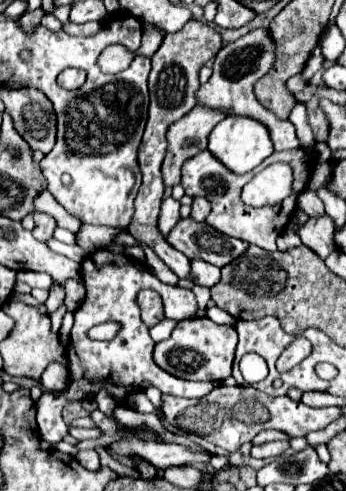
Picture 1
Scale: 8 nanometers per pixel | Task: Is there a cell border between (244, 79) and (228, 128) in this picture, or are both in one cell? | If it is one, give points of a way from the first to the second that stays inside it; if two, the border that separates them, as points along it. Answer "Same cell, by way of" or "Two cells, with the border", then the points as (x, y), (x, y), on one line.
Two cells, with the border (225, 117), (243, 115), (243, 117), (253, 118), (263, 123), (268, 129), (268, 134), (272, 139), (275, 151)

